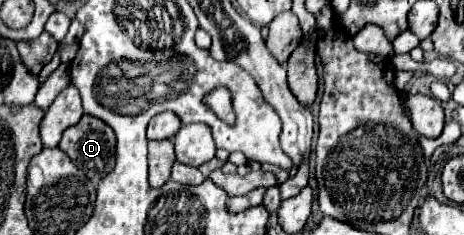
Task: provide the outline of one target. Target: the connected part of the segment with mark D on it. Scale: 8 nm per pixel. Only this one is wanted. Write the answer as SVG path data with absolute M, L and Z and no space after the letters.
M88 114L62 134L58 146L94 184L112 172L116 164L114 130L100 118Z

